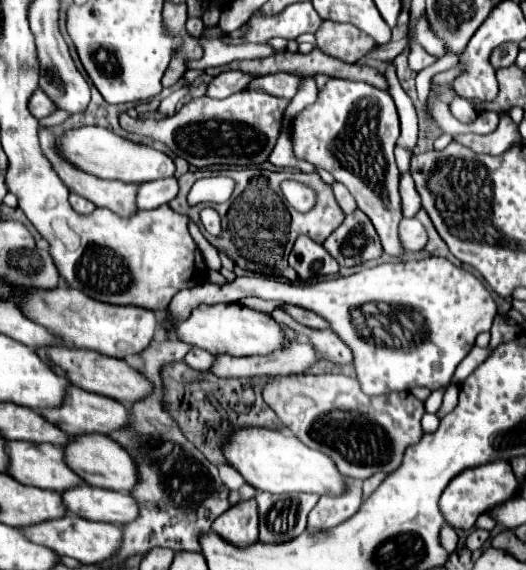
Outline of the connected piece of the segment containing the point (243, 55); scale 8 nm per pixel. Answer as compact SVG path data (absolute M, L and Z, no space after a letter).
M199 37L199 43L205 53L199 61L187 61L187 69L219 67L219 65L227 65L235 59L255 59L255 57L267 57L267 55L275 53L269 45L259 45L259 43L225 45L221 41L211 41L211 39L203 39L203 37Z

